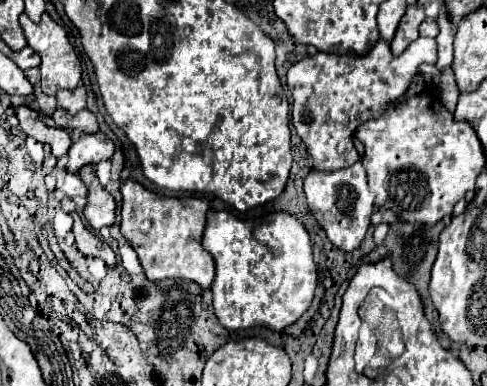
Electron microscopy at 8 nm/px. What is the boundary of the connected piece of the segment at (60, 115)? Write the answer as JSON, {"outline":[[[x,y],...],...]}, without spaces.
{"outline":[[[57,108],[51,118],[55,120],[57,126],[65,130],[81,130],[85,134],[95,134],[99,130],[95,114],[89,110],[81,110],[79,114],[67,114],[63,108]]]}

